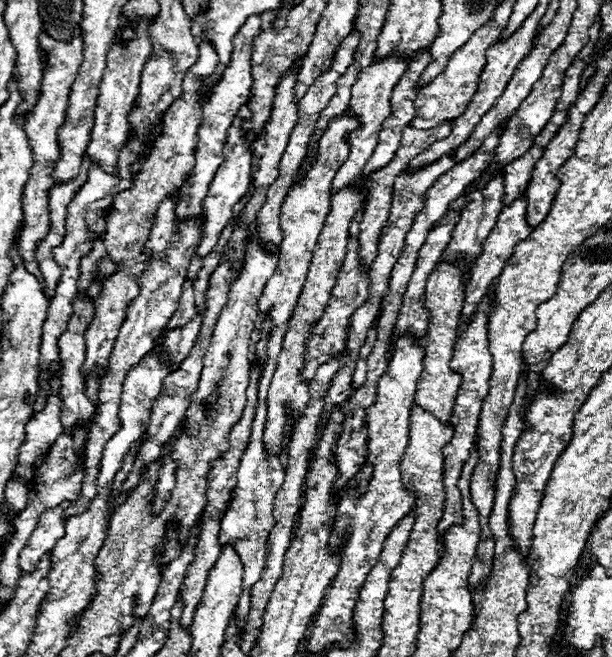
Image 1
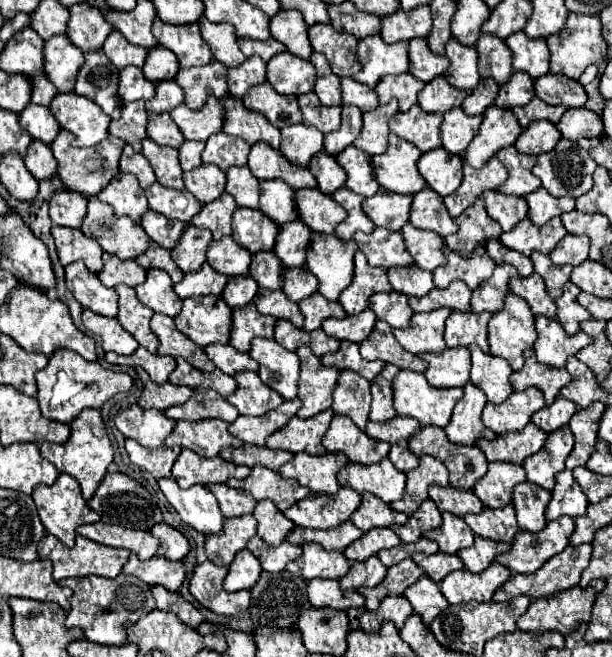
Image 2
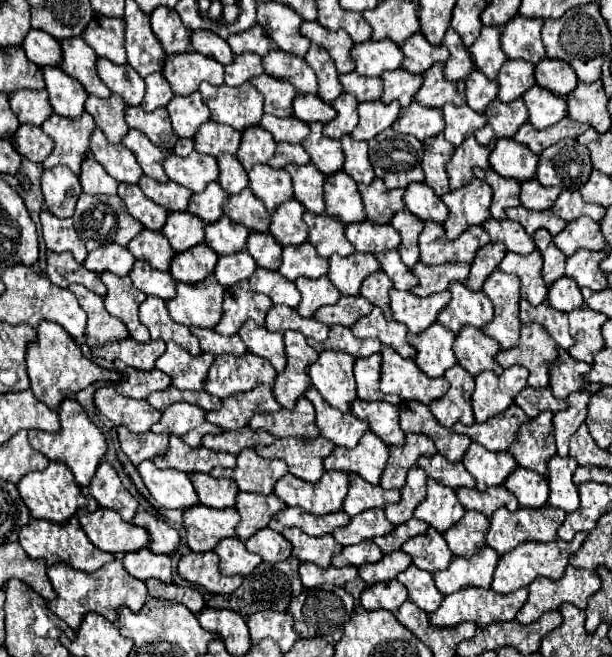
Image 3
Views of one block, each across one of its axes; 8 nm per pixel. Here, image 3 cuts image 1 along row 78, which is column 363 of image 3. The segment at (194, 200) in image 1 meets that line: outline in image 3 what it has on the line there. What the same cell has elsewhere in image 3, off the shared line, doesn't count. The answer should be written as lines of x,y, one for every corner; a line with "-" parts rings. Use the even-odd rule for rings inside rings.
368,220
348,224
346,238
358,252
370,252
370,254
394,250
400,244
400,234
390,224
378,226

